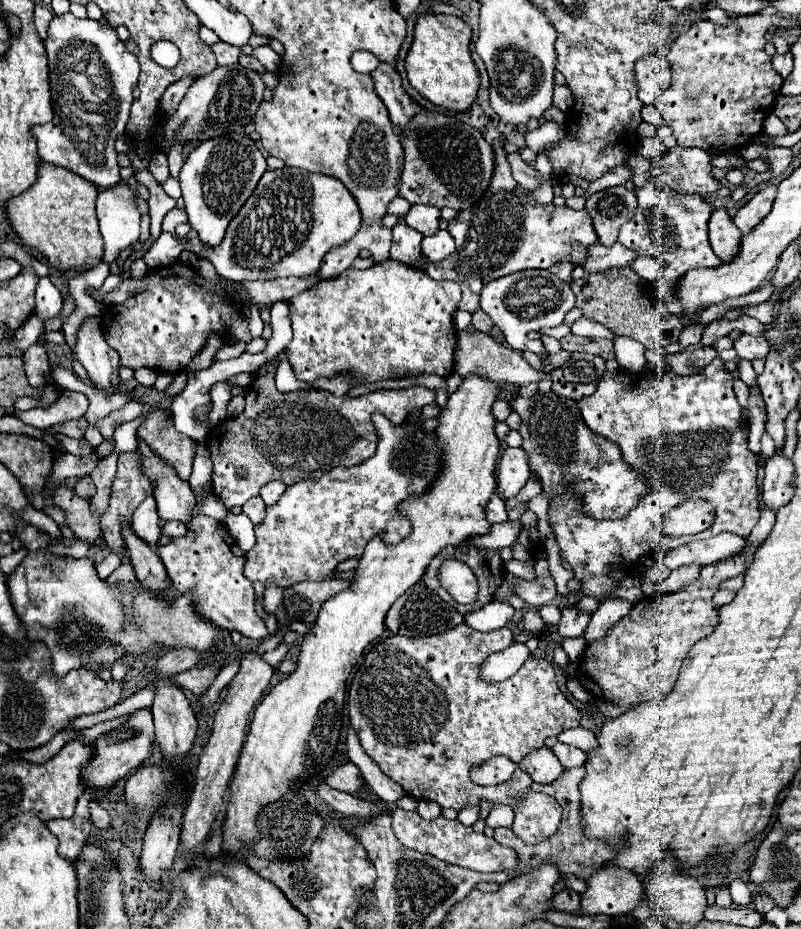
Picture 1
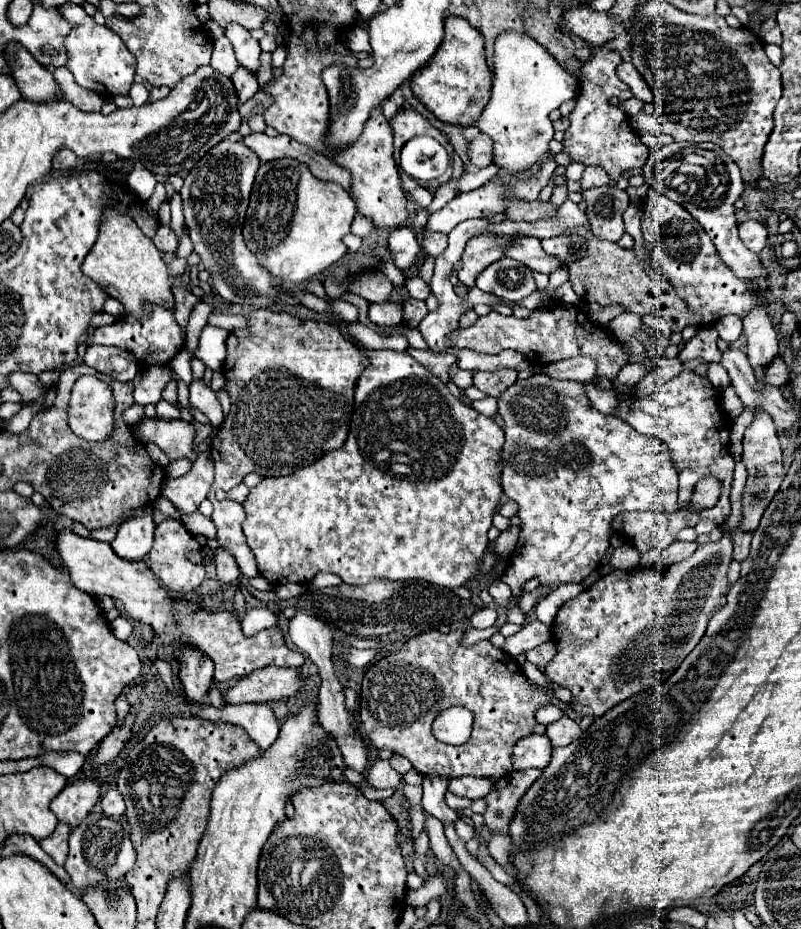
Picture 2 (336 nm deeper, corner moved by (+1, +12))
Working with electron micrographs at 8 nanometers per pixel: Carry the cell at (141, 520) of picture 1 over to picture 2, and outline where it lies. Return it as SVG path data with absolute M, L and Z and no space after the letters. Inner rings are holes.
M151 511L151 513L125 521L119 527L117 537L111 543L111 547L119 557L127 561L139 561L149 553L153 545L153 535L155 535L155 521L153 521L153 511Z

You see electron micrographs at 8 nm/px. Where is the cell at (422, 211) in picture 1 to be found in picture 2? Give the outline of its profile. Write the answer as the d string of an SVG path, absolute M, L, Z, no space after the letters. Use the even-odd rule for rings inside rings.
M425 231L425 243L423 243L423 251L431 257L439 255L441 251L445 251L447 247L447 235L445 233L431 233Z

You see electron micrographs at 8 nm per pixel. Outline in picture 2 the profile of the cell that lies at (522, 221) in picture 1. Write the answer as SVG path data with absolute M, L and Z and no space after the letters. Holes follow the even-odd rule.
M481 233L481 235L475 235L473 239L469 239L469 243L463 251L463 257L461 257L463 267L457 273L459 281L467 287L475 287L477 275L491 263L505 257L505 251L507 251L507 247L513 245L513 241L515 241L515 237L497 235L497 233Z

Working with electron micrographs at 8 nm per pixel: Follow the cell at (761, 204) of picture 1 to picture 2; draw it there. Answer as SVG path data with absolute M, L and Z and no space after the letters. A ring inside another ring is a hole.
M749 219L749 221L739 223L739 237L747 249L751 249L753 253L759 253L767 245L769 233L761 221Z

